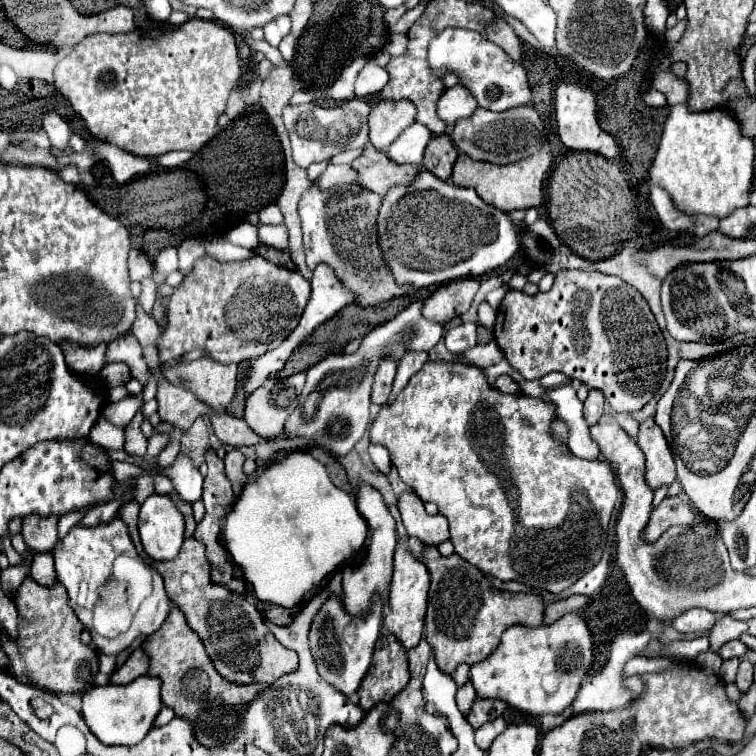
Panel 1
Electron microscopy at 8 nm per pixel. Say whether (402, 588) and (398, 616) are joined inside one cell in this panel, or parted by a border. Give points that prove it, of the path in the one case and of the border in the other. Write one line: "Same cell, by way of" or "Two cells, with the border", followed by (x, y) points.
Same cell, by way of (398, 604)

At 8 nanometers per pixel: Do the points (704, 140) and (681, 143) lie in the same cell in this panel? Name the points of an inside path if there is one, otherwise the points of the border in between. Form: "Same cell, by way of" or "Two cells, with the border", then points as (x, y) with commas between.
Same cell, by way of (699, 134)

